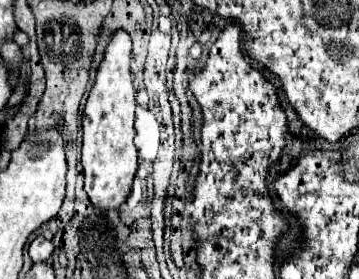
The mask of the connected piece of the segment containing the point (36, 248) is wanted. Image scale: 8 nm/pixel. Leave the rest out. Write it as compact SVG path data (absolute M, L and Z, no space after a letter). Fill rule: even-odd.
M38 235L38 237L32 239L28 253L30 253L30 259L32 259L34 263L38 263L38 261L48 261L48 259L52 257L52 253L54 253L54 245L52 245L52 241L46 239L44 235Z

